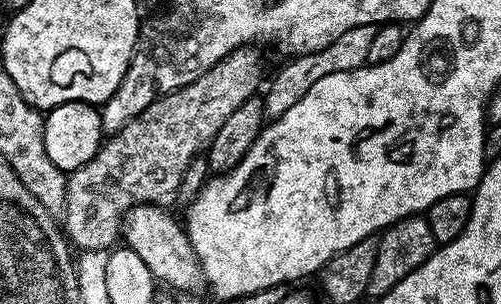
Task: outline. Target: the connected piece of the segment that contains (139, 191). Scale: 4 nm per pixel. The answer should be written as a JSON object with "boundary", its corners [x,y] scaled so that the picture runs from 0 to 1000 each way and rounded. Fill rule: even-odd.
{"boundary":[[[513,155],[463,161],[443,201],[429,207],[397,260],[373,273],[339,306],[311,319],[269,391],[255,398],[236,438],[204,461],[194,507],[166,549],[134,582],[134,648],[126,711],[126,763],[144,816],[154,826],[174,819],[224,822],[236,803],[246,766],[250,704],[273,674],[327,678],[337,645],[353,635],[357,602],[373,549],[415,480],[417,467],[453,405],[453,388],[487,332],[515,303],[513,276],[521,266],[521,174]]]}

